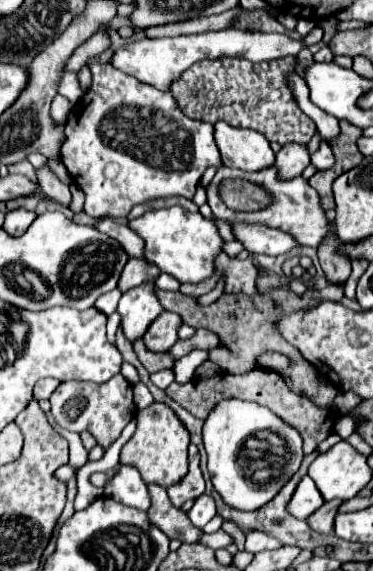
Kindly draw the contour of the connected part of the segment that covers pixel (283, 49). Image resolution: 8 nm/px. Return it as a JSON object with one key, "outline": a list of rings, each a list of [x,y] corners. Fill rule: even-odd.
{"outline":[[[316,26],[302,42],[288,38],[286,34],[266,34],[266,32],[244,32],[238,28],[228,28],[220,32],[202,32],[190,36],[176,36],[176,38],[142,38],[136,42],[128,42],[114,50],[110,60],[120,72],[138,78],[144,84],[156,86],[156,90],[170,92],[170,84],[180,78],[184,70],[188,70],[194,62],[200,60],[216,60],[224,56],[246,58],[250,62],[270,62],[284,56],[296,56],[304,46],[316,44],[322,40],[322,30]]]}

